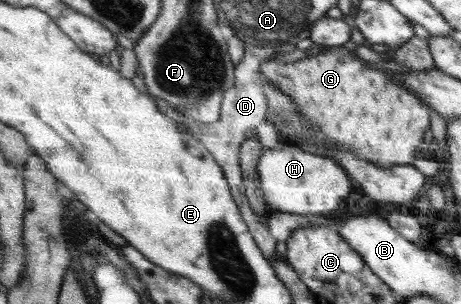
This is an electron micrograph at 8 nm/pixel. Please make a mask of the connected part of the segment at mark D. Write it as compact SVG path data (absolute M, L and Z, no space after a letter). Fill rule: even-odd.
M245 43L244 57L235 66L235 82L231 90L225 91L223 101L221 101L221 119L219 122L204 123L201 131L195 131L195 137L209 150L212 151L216 161L221 165L228 183L231 185L231 193L233 200L239 205L240 212L248 224L249 231L255 237L256 243L260 246L260 250L268 259L274 259L274 255L278 255L275 250L277 239L275 239L268 230L266 223L258 220L258 215L251 210L247 191L244 187L244 179L239 163L239 149L241 144L247 140L247 133L259 127L260 123L268 120L268 101L262 86L262 74L260 74L260 65L273 55L273 51L277 49L275 46L249 45Z

